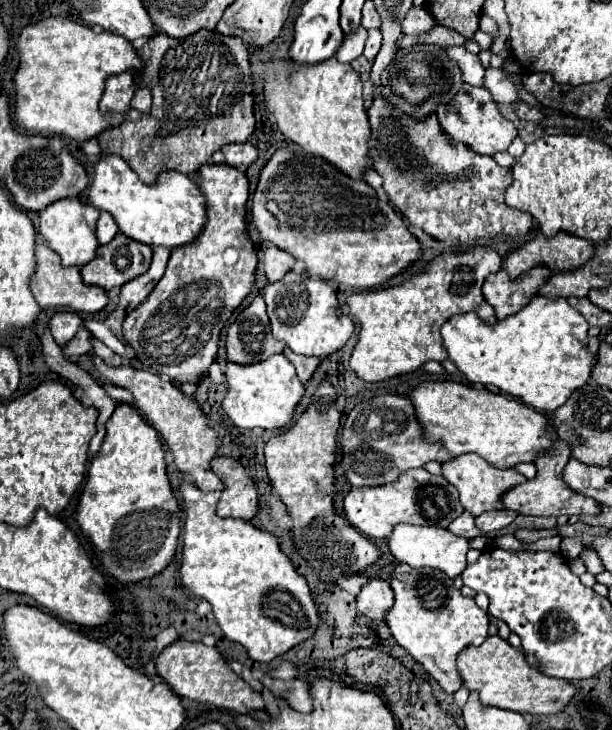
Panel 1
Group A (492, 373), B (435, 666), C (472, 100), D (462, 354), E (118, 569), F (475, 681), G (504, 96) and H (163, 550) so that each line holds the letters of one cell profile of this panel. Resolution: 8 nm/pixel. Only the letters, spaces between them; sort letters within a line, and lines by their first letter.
A D
B
C
E H
F
G

